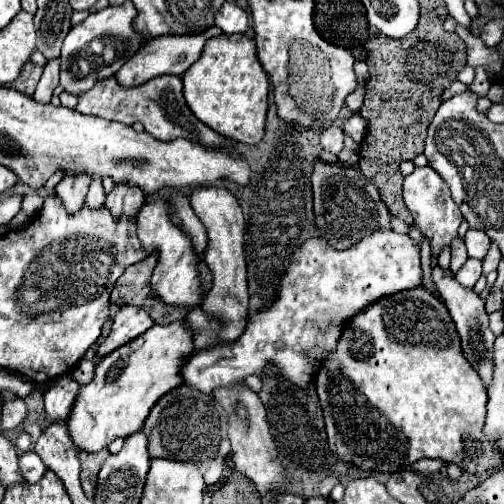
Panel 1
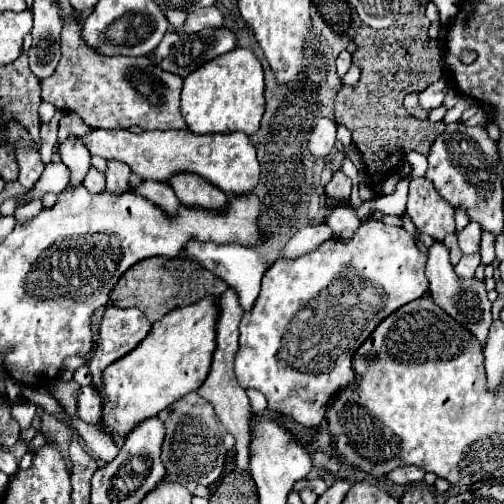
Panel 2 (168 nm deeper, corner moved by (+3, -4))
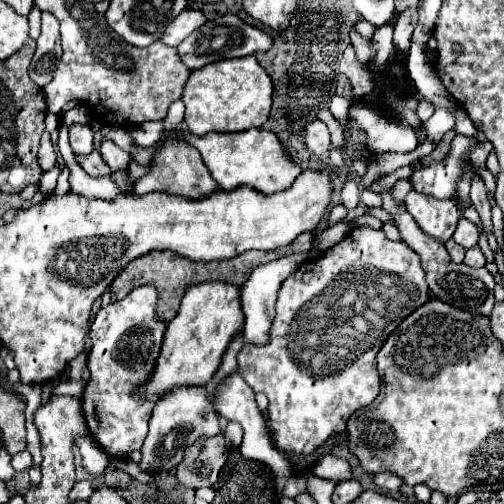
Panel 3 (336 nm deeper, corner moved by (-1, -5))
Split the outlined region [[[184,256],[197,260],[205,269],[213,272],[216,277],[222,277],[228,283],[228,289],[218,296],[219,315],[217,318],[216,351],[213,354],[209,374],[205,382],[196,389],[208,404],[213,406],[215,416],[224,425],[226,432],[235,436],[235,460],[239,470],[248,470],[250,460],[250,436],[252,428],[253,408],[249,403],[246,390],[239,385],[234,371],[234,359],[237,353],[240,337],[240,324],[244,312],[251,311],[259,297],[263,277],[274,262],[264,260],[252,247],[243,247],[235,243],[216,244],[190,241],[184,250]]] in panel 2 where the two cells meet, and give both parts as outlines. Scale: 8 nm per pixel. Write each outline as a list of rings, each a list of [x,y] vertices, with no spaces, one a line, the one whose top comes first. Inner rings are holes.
[[[192,240],[187,244],[183,255],[197,260],[205,269],[213,272],[216,277],[222,277],[228,283],[228,288],[237,293],[239,305],[244,312],[251,311],[252,306],[255,305],[263,277],[274,264],[274,262],[264,260],[264,256],[260,256],[252,247],[243,247],[235,243],[219,245],[212,242],[200,243]]]
[[[228,288],[221,296],[218,296],[218,305],[217,347],[213,354],[209,374],[207,374],[205,382],[199,386],[199,389],[196,389],[196,393],[208,401],[208,404],[213,406],[215,416],[218,417],[218,421],[224,425],[226,432],[235,436],[236,444],[234,451],[236,451],[236,466],[239,470],[248,470],[250,460],[250,436],[254,412],[249,403],[246,390],[239,385],[233,368],[235,354],[238,351],[240,324],[244,311],[241,305],[239,305],[237,293],[230,288]]]

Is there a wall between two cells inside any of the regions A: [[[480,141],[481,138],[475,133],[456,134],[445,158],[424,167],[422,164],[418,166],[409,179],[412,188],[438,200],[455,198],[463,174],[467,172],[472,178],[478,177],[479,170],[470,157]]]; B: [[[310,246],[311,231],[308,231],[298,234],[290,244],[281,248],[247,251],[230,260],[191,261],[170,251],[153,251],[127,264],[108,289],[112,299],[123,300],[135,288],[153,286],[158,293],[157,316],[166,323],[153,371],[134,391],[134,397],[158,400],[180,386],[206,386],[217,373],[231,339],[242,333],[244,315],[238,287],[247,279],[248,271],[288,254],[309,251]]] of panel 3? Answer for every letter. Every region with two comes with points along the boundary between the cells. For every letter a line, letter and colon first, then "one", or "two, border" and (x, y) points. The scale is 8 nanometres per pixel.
A: one
B: two, border (237, 287), (217, 280), (191, 285), (182, 296), (176, 314), (166, 323)

